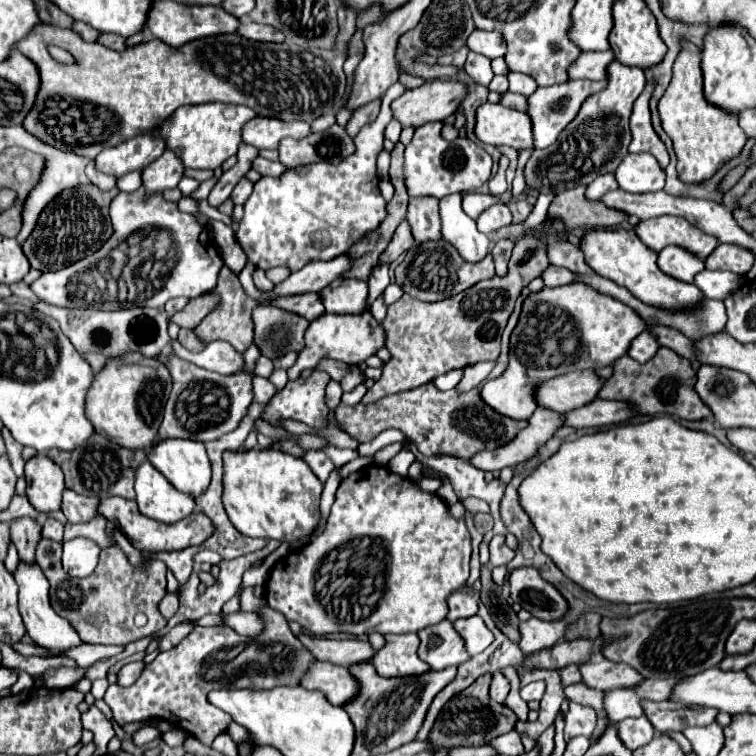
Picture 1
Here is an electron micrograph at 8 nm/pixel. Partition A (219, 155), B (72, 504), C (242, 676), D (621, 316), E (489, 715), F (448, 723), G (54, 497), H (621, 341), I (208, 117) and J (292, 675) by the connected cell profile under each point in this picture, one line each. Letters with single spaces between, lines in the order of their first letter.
A I
B
C J
D H
E F
G

